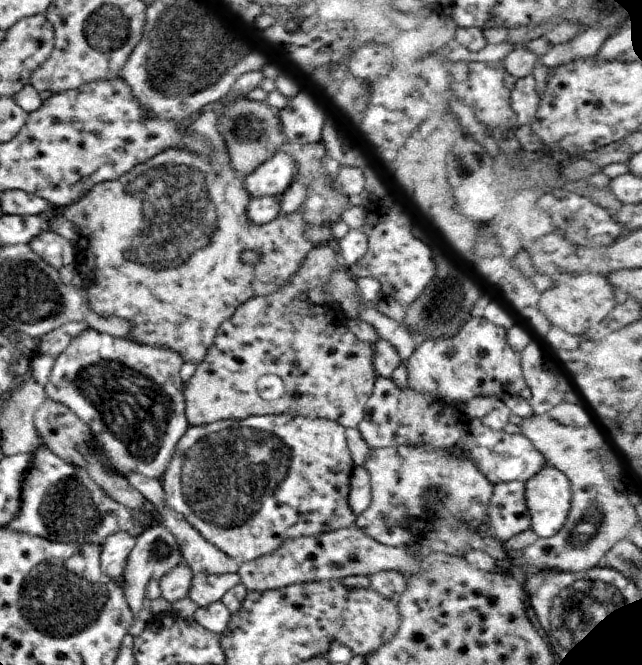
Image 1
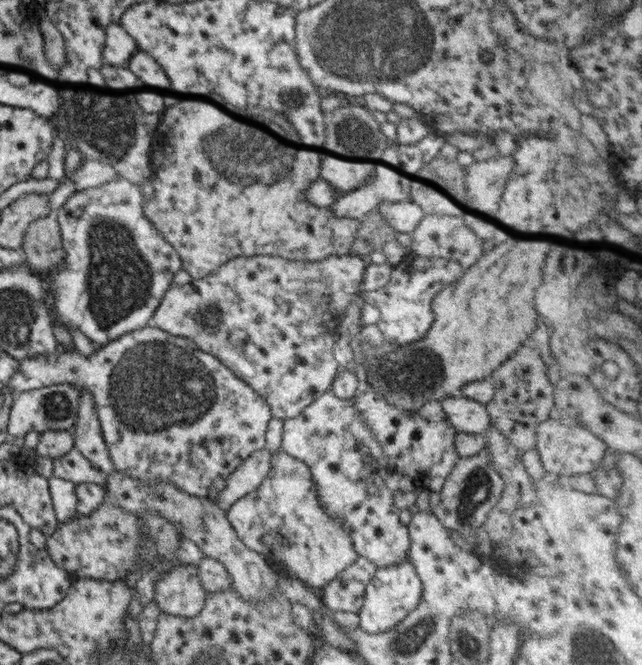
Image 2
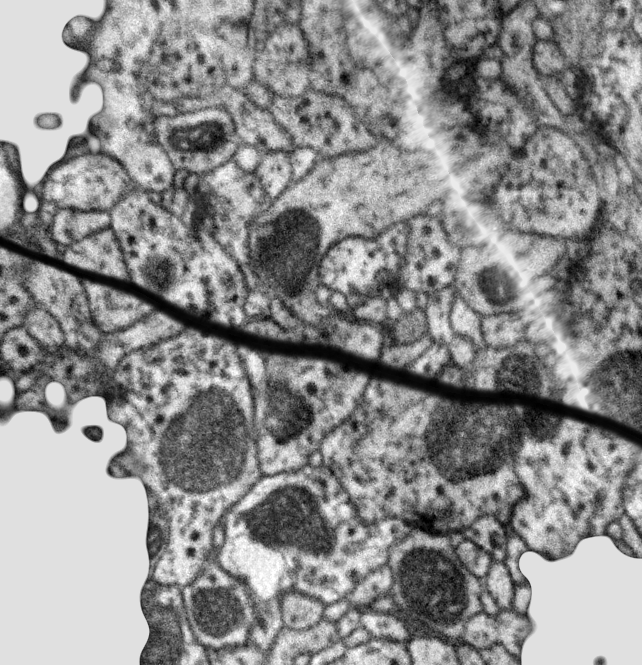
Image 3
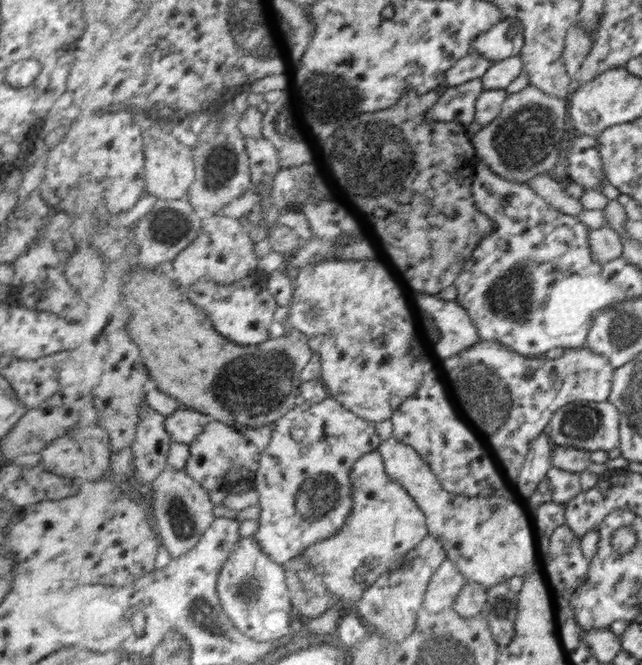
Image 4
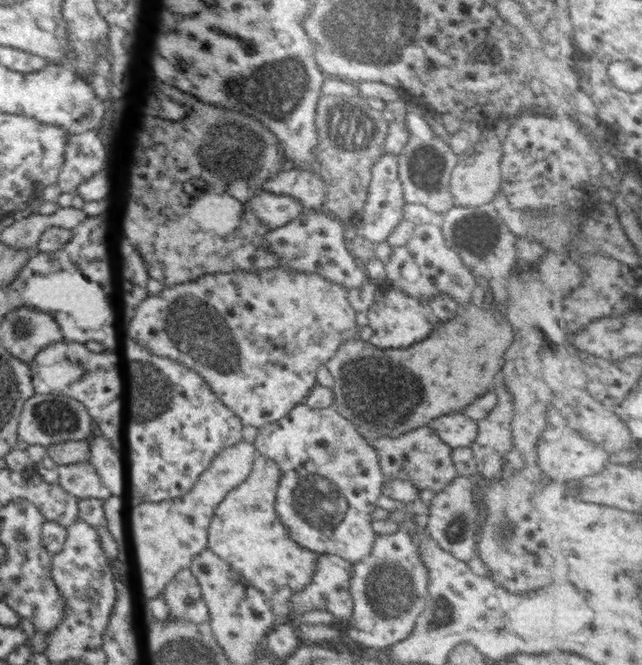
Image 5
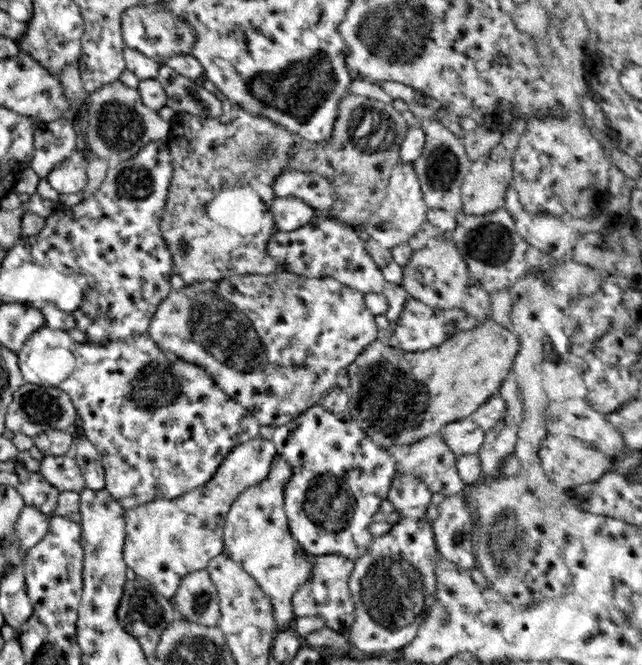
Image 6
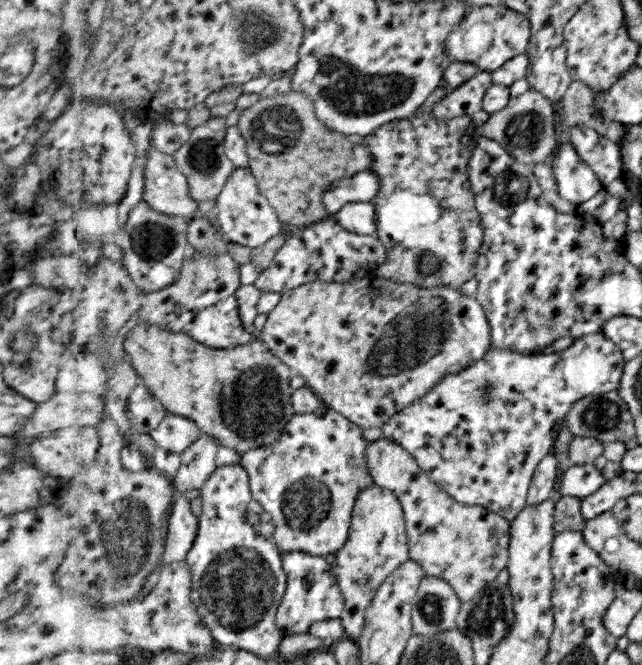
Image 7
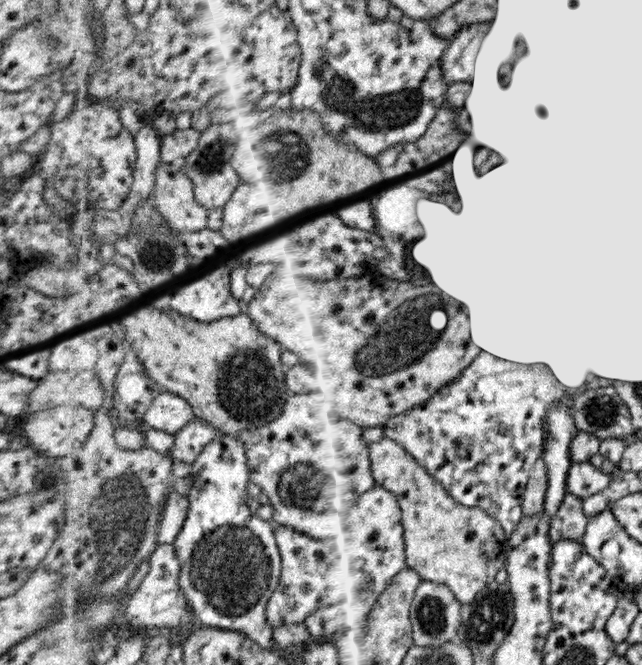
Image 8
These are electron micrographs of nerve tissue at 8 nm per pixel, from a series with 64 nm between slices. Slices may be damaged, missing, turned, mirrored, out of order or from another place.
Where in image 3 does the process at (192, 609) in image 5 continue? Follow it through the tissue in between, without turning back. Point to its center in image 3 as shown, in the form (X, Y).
(44, 329)

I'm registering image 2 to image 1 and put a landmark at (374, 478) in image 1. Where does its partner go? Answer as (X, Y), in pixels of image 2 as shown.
(268, 475)

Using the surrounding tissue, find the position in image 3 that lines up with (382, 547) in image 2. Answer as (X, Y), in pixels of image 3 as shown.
(127, 208)

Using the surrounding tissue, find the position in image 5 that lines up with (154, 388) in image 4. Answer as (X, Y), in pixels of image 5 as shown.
(488, 392)

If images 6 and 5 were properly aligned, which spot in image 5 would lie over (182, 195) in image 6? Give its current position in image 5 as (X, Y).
(150, 199)

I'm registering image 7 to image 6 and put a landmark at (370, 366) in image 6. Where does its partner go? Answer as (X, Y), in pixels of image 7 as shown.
(270, 364)

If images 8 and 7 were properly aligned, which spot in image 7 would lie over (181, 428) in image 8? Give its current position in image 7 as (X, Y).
(188, 450)

